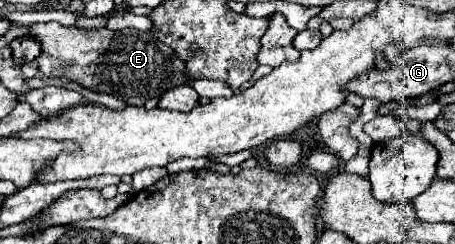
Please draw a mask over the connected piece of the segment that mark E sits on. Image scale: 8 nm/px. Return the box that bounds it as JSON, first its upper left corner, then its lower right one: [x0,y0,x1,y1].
[24,23,188,107]

